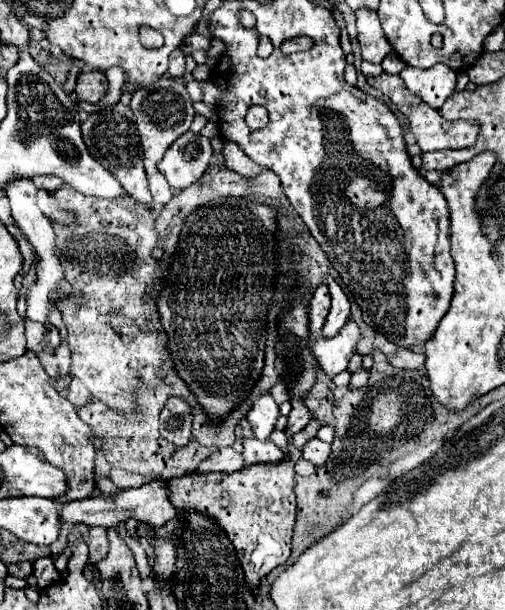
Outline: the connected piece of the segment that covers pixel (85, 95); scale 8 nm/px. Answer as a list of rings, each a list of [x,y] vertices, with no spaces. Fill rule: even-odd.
[[[83,72],[77,78],[75,94],[77,94],[79,100],[95,104],[107,92],[107,86],[109,86],[109,82],[107,82],[107,78],[101,72]]]

